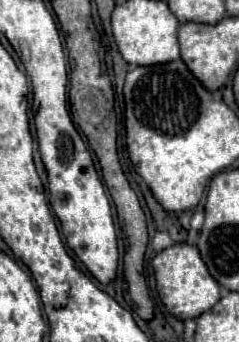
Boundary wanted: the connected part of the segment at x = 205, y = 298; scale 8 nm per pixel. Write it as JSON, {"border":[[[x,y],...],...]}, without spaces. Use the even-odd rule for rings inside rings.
{"border":[[[173,244],[161,250],[153,258],[153,270],[157,278],[157,292],[165,308],[179,320],[197,318],[205,310],[211,310],[221,298],[219,282],[209,274],[205,262],[199,256],[199,250],[191,244]]]}

